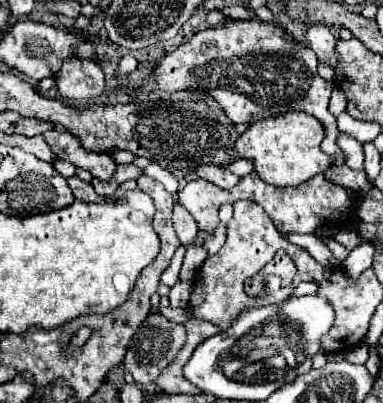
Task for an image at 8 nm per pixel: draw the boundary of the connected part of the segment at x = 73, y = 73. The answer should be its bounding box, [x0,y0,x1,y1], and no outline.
[55,56,105,104]

